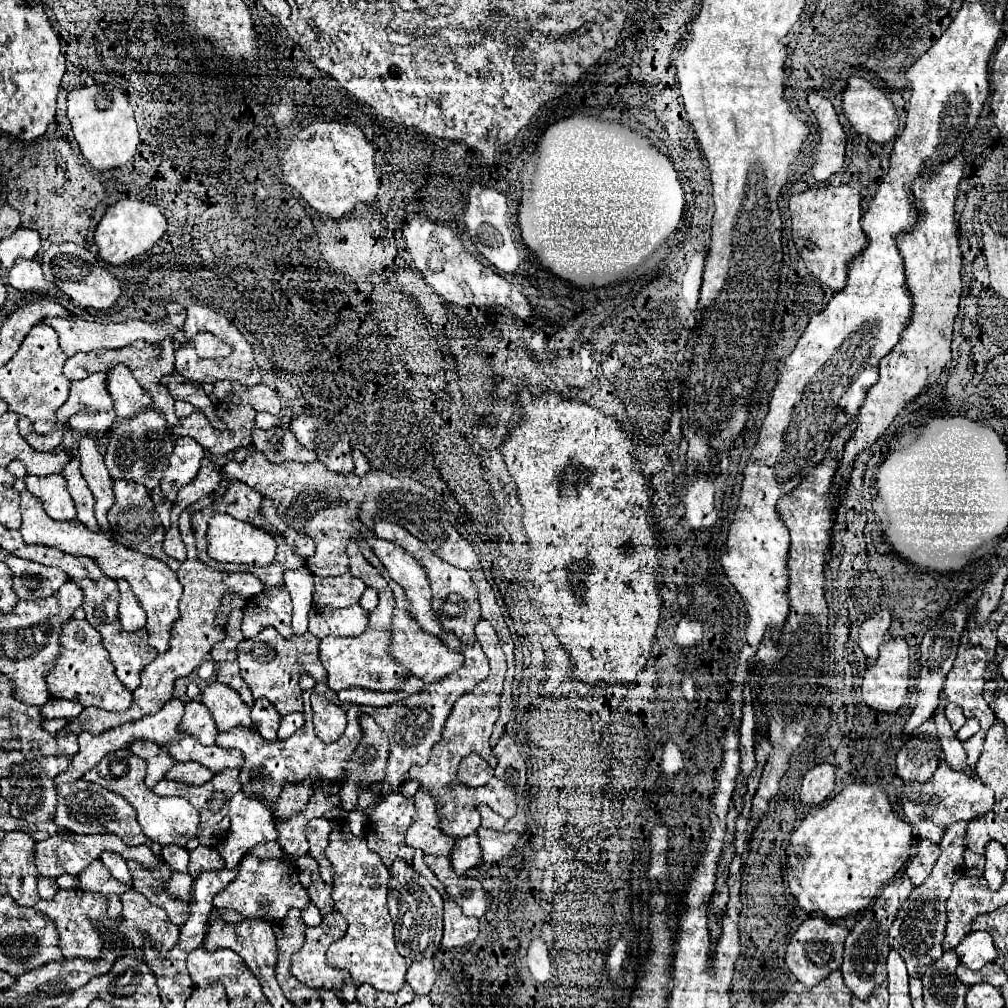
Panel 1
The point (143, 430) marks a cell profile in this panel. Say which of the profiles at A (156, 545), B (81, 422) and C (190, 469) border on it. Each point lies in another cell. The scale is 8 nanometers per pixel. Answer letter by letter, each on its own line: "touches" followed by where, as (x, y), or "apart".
A: touches (134, 482)
B: touches (111, 427)
C: touches (168, 461)

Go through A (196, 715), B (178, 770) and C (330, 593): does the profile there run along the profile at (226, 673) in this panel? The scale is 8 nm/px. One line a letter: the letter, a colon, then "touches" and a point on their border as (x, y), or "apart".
A: apart
B: apart
C: apart

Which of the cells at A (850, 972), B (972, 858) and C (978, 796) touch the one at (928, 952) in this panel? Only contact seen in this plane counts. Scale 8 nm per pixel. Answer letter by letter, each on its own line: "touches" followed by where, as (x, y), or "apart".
A: touches (896, 917)
B: touches (963, 861)
C: touches (956, 822)

